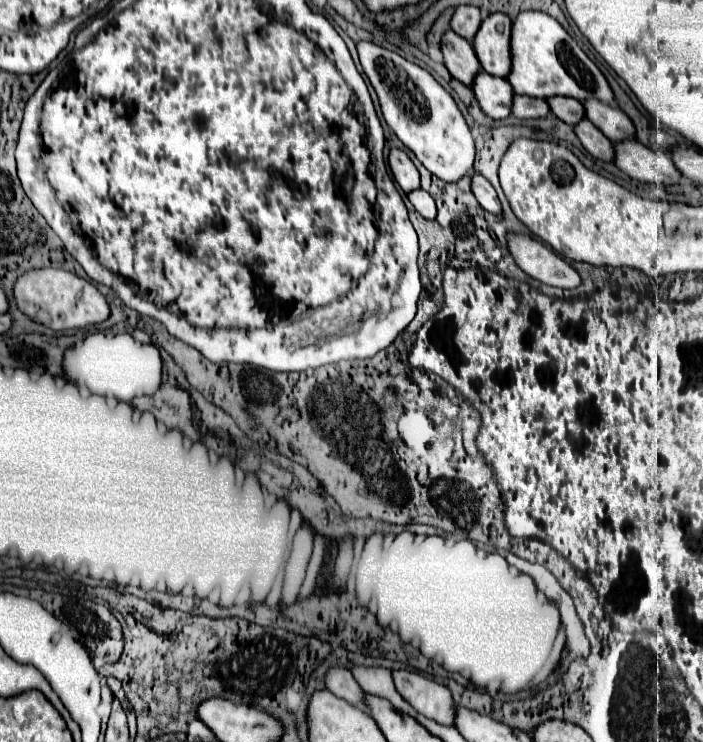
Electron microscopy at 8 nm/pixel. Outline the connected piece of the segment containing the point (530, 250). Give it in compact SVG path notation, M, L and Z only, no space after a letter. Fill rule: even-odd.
M508 232L506 240L514 262L534 280L558 288L576 288L580 284L578 272L542 242L518 232Z

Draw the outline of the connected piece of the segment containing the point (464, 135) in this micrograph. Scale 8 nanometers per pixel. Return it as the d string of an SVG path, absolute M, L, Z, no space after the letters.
M358 42L356 48L364 74L378 94L384 120L400 142L438 178L456 182L466 176L474 164L474 140L454 98L424 68L400 54L374 42Z

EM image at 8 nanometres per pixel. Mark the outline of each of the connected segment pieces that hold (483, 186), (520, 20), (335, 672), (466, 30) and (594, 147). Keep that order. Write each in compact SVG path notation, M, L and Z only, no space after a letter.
M472 172L470 174L470 180L472 180L472 192L476 196L476 200L480 202L482 208L486 208L488 212L494 212L494 214L500 214L502 208L500 208L500 202L498 202L498 196L492 188L492 184L478 172Z
M520 12L512 24L510 38L512 68L506 80L510 82L514 94L526 94L532 98L550 96L570 96L576 100L596 98L614 106L614 94L598 70L598 66L582 52L582 48L572 40L560 22L544 12Z
M330 666L330 670L326 672L326 688L338 696L338 698L344 698L346 702L352 702L354 706L364 708L362 704L362 688L356 684L356 680L352 678L350 670L348 668L342 668L342 666Z
M456 6L452 22L450 22L450 28L454 32L458 32L464 40L472 42L474 34L480 28L480 22L482 22L480 10L476 6Z
M582 118L578 124L572 126L578 140L582 142L582 146L598 160L612 160L614 156L614 148L612 148L612 142L586 118Z

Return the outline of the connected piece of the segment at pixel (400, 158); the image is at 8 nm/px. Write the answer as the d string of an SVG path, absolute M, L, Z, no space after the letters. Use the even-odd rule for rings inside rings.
M390 148L390 154L388 154L388 164L390 164L390 170L392 170L392 176L394 180L398 182L398 186L408 194L412 190L416 190L420 184L420 176L418 176L418 170L416 166L412 164L412 160L398 148Z

